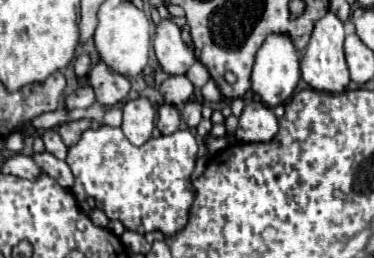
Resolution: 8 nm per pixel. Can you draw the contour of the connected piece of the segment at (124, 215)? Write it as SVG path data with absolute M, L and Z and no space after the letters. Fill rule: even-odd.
M104 124L98 130L86 130L80 142L68 148L66 164L76 178L72 194L78 202L92 198L96 208L110 220L120 220L126 230L140 232L142 236L152 230L172 236L186 226L188 210L194 202L190 174L196 164L196 154L198 144L188 130L132 146L120 128Z

